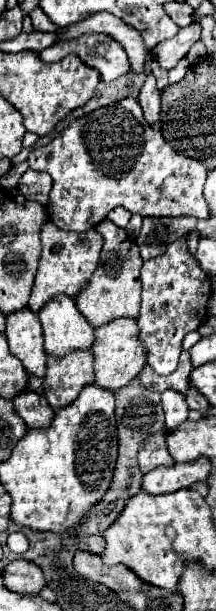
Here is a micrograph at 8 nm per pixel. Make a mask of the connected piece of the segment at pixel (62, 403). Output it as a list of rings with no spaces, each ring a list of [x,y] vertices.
[[[73,352],[73,356],[65,356],[61,360],[49,356],[47,374],[43,378],[45,398],[51,408],[59,410],[69,406],[85,384],[93,384],[93,354],[91,352]]]

